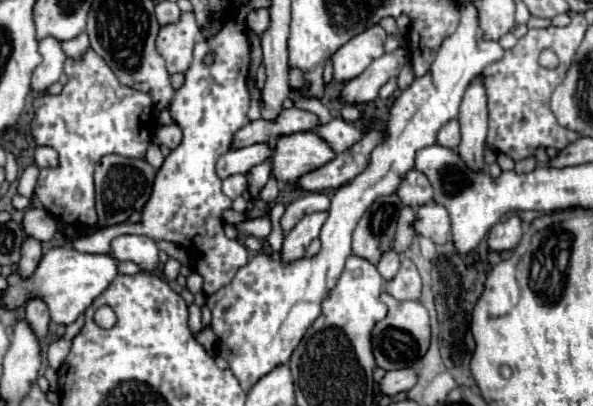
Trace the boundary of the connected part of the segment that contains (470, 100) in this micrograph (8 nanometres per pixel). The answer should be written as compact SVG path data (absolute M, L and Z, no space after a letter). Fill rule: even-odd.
M478 75L464 93L460 113L460 133L462 141L458 145L460 159L472 171L484 171L484 145L486 145L486 129L488 129L488 113L486 113L486 91L482 89L482 77Z

